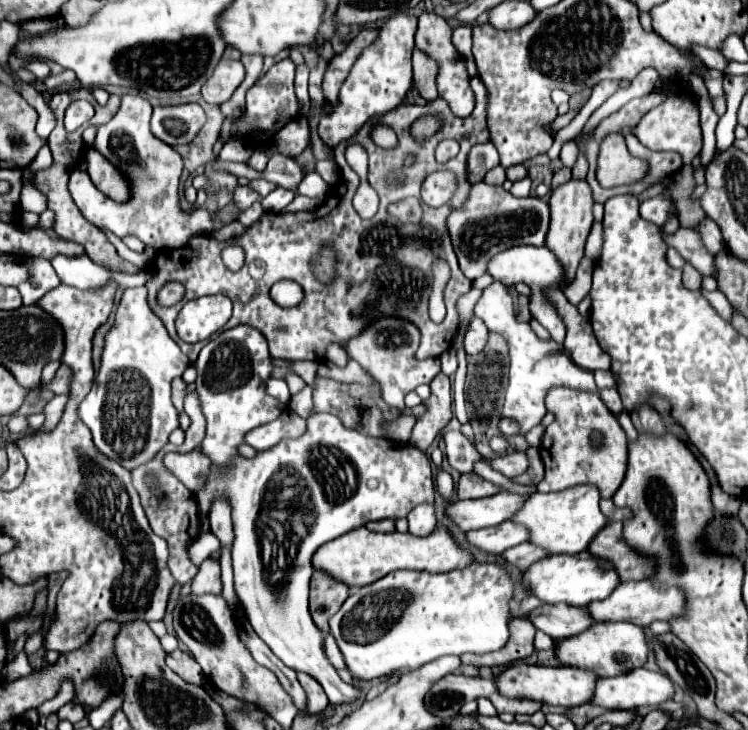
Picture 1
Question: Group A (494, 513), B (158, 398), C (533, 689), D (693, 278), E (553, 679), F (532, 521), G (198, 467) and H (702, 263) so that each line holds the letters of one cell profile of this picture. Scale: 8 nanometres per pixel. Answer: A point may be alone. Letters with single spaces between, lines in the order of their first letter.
A
B
C E
D
F
G
H

